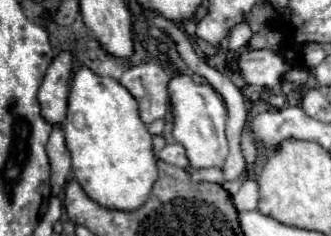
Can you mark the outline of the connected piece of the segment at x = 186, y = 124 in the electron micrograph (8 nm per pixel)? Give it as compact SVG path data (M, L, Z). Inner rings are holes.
M169 69L169 97L171 97L171 113L173 113L173 137L177 143L185 147L187 159L197 167L223 167L227 149L225 137L225 103L219 93L211 85L195 83L189 75L179 69Z

